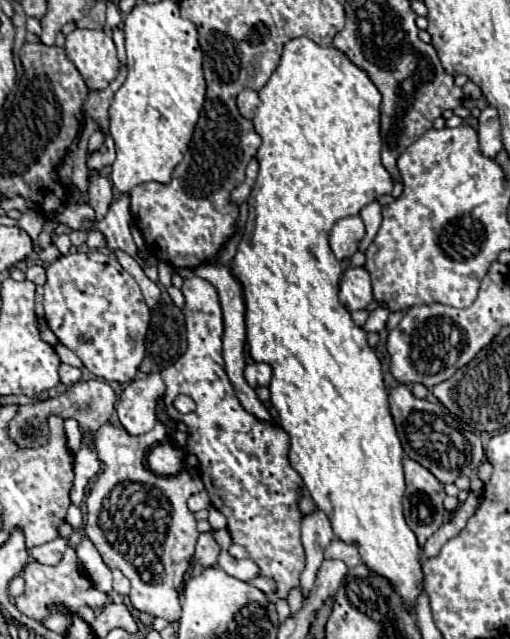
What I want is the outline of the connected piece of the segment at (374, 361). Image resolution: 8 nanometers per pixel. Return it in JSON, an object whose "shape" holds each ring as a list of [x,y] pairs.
{"shape":[[[297,37],[285,45],[285,49],[281,53],[281,61],[279,61],[277,69],[273,71],[271,79],[259,91],[259,97],[261,97],[261,105],[253,117],[255,131],[261,137],[261,147],[257,151],[259,175],[257,175],[253,191],[249,195],[249,219],[245,223],[245,235],[243,235],[243,239],[237,247],[237,255],[233,257],[233,263],[231,263],[233,265],[231,271],[241,281],[243,295],[245,295],[245,323],[247,323],[249,355],[255,361],[269,363],[273,369],[273,377],[271,377],[271,385],[269,385],[271,403],[279,411],[279,425],[287,431],[287,435],[291,439],[291,449],[289,449],[291,467],[301,475],[303,485],[309,491],[315,505],[319,507],[319,511],[323,511],[331,519],[331,527],[333,527],[335,537],[341,539],[343,543],[355,545],[359,549],[363,565],[367,565],[369,571],[375,571],[375,575],[387,579],[391,583],[391,587],[395,589],[395,593],[401,597],[403,607],[409,613],[413,613],[417,597],[421,595],[423,583],[425,583],[425,575],[421,569],[425,555],[423,555],[423,547],[419,545],[415,533],[411,531],[411,527],[407,527],[407,521],[403,519],[403,491],[405,491],[403,447],[399,443],[399,437],[397,437],[397,431],[393,425],[393,417],[389,411],[387,389],[385,389],[383,375],[381,375],[381,363],[379,363],[375,351],[369,347],[367,333],[363,331],[363,327],[355,325],[355,321],[351,319],[351,313],[337,299],[341,263],[331,253],[331,247],[327,241],[329,231],[335,225],[335,221],[339,221],[343,217],[357,215],[365,205],[373,203],[381,195],[391,193],[391,189],[393,189],[393,179],[391,179],[389,171],[381,165],[381,135],[379,135],[381,95],[379,95],[377,87],[371,83],[371,79],[367,79],[367,73],[363,69],[355,67],[355,63],[351,63],[351,59],[347,59],[347,55],[343,55],[343,51],[339,51],[335,47],[321,47],[319,43],[315,43],[307,37]]]}

